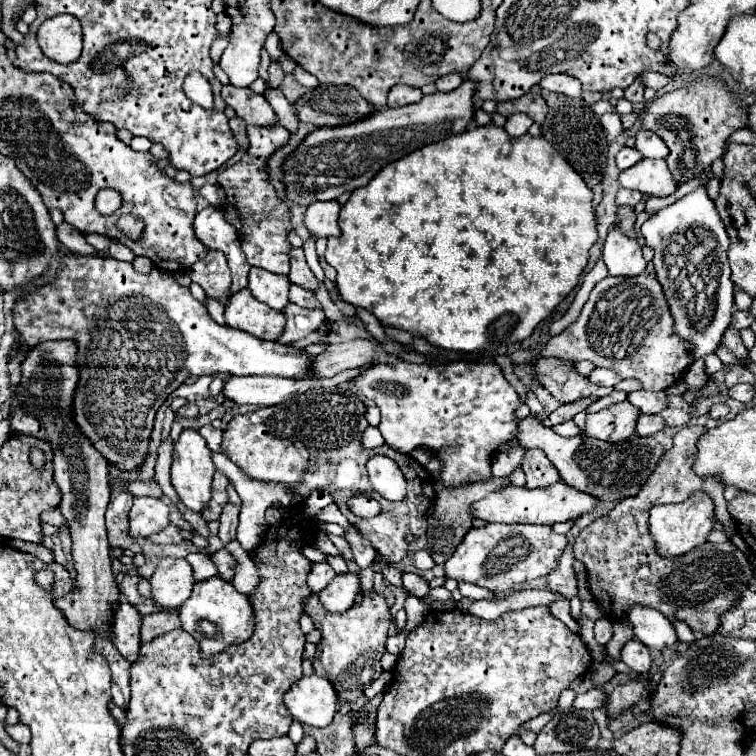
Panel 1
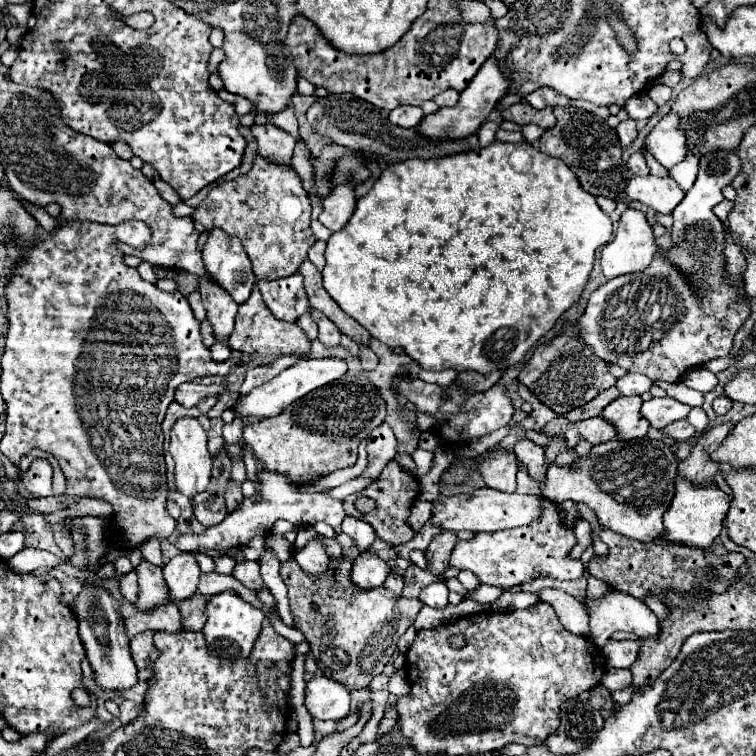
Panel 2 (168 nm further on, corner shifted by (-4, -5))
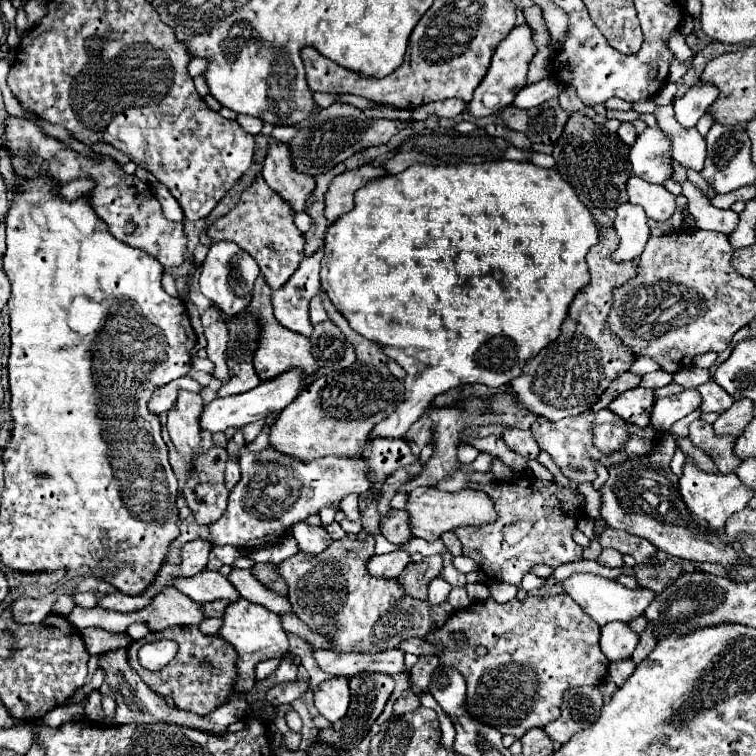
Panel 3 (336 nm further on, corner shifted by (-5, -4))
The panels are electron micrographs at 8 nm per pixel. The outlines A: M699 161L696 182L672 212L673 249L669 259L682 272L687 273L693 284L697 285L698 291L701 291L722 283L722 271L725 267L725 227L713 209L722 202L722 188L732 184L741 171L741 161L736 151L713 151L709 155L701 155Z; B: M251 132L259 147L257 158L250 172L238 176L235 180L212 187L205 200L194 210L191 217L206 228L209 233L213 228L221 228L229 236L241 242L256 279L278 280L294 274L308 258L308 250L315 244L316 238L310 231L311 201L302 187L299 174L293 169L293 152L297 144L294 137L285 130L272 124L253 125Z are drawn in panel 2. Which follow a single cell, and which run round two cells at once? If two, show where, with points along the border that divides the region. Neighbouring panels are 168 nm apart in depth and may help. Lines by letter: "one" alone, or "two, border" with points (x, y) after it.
A: one
B: two, border (258, 155), (271, 162), (292, 167)

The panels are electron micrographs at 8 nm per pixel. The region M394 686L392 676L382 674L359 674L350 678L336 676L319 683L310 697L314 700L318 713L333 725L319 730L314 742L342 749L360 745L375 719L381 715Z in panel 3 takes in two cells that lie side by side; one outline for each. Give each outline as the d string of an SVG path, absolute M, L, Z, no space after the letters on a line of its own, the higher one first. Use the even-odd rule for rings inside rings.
M359 674L348 678L350 687L350 706L345 717L339 719L331 727L321 729L316 735L314 742L325 744L330 747L347 749L355 747L363 742L369 733L371 725L381 715L383 708L393 692L395 682L390 675L382 674Z
M336 676L317 685L310 697L319 714L336 723L345 717L350 706L350 687L347 676Z

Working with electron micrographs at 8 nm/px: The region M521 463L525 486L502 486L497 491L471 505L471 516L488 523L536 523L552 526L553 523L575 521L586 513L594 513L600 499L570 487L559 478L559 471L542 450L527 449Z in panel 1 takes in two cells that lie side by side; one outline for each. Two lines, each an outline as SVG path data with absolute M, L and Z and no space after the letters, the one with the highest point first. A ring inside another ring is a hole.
M527 449L523 459L521 469L525 474L525 487L528 489L553 485L561 480L557 467L546 458L542 450Z
M562 480L553 485L535 487L535 489L510 484L498 488L497 491L489 493L488 496L471 505L471 516L484 519L488 523L536 523L552 526L553 523L575 521L586 513L594 513L598 503L600 499L595 498L594 495L570 487Z

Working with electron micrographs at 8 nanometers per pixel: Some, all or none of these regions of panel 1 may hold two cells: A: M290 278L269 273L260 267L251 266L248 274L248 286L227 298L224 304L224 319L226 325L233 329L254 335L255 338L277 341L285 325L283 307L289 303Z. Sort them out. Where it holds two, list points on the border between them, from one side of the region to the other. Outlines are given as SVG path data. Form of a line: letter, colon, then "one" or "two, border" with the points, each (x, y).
A: two, border (248, 286), (250, 292), (261, 302), (281, 312)

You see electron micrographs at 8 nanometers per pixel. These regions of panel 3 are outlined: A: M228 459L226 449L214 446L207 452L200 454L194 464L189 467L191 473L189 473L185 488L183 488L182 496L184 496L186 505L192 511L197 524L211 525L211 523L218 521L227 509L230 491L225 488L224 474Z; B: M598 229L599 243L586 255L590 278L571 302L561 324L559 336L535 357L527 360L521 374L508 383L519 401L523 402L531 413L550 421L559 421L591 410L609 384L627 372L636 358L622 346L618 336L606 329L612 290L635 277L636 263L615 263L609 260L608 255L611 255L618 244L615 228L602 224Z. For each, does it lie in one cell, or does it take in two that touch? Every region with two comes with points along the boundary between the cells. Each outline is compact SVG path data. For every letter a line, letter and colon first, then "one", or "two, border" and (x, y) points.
A: one
B: one

